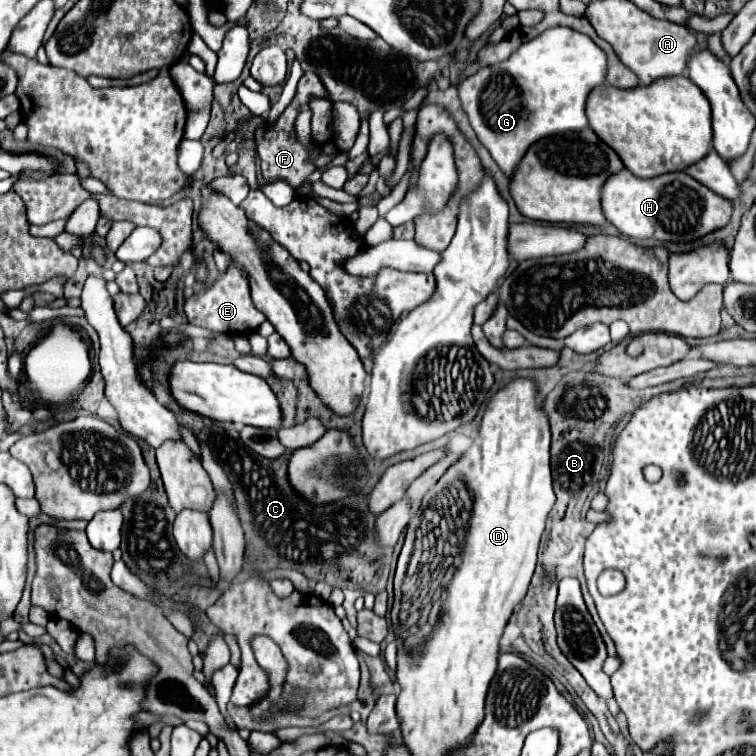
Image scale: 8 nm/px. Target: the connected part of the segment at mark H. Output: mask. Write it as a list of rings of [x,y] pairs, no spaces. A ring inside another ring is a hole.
[[[626,168],[606,180],[602,188],[602,210],[620,234],[628,238],[654,238],[658,242],[694,242],[718,228],[724,228],[732,218],[732,202],[718,196],[686,172],[662,174],[656,178],[638,178]]]

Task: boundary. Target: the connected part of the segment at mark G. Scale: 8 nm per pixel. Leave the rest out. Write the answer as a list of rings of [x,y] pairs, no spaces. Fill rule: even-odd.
[[[550,28],[534,40],[524,42],[508,60],[480,68],[474,76],[468,76],[458,86],[458,92],[462,108],[466,110],[478,140],[490,150],[492,158],[510,180],[518,170],[522,156],[526,154],[526,148],[530,148],[530,144],[538,142],[542,136],[588,128],[588,118],[584,112],[586,100],[596,86],[606,82],[606,72],[608,60],[604,50],[598,48],[586,34],[578,34],[570,28]]]

